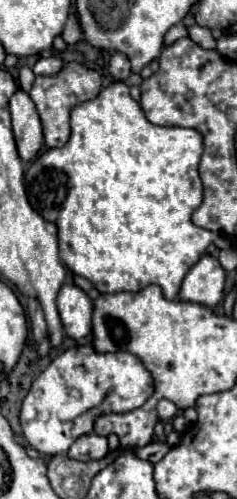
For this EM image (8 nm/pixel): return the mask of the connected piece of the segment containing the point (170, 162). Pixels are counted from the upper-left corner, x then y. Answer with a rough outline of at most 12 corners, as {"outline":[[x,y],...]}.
{"outline":[[113,82],[25,172],[99,292],[175,300],[213,234],[201,134]]}

